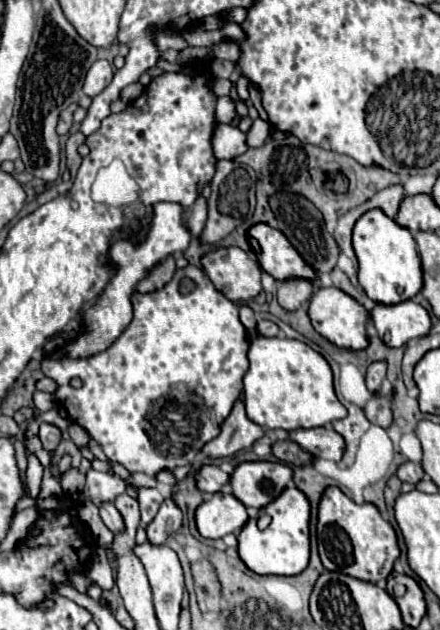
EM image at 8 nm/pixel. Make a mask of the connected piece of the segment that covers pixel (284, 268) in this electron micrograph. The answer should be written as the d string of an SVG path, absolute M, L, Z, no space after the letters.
M257 224L249 230L249 236L261 244L263 252L257 256L257 260L261 268L275 280L303 278L315 282L317 272L299 256L299 252L279 230L267 224Z

